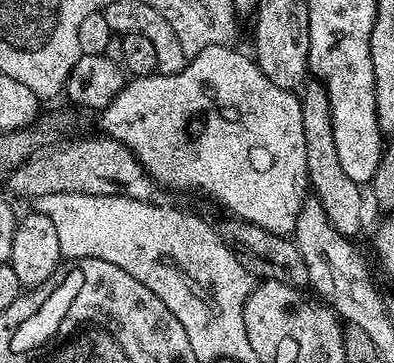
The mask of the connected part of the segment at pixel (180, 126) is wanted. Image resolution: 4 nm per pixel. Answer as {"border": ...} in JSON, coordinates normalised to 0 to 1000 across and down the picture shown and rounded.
{"border":[[[530,124],[530,135],[510,135],[510,146],[482,154],[475,185],[459,190],[459,201],[447,207],[355,207],[335,215],[287,267],[287,278],[264,295],[256,309],[261,325],[264,375],[294,383],[299,394],[312,394],[358,444],[358,455],[383,490],[404,507],[406,518],[437,515],[444,526],[508,526],[515,537],[528,537],[546,559],[558,559],[599,603],[617,603],[624,612],[662,620],[662,631],[683,631],[683,642],[736,650],[754,620],[754,598],[769,584],[774,534],[784,507],[779,499],[779,457],[774,455],[774,342],[764,336],[761,264],[749,251],[713,245],[713,234],[693,234],[673,201],[650,179],[645,160],[635,149],[614,152],[607,140],[594,140],[594,127]]]}

